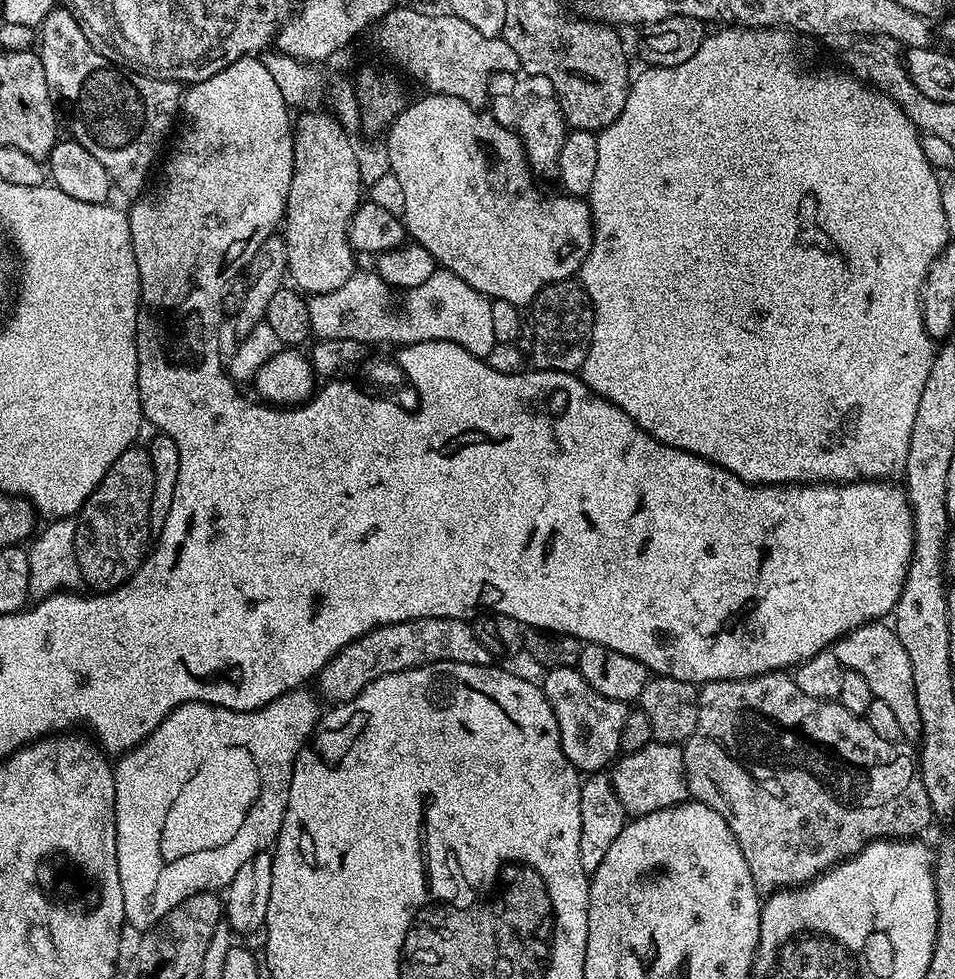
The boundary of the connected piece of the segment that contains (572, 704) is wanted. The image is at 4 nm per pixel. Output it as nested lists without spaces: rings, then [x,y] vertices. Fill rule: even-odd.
[[[579,667],[548,668],[545,673],[542,679],[544,696],[550,702],[558,722],[566,758],[570,758],[575,768],[584,774],[596,774],[607,769],[620,752],[622,722],[626,720],[629,705],[623,700],[611,700],[598,694],[598,690],[594,690],[594,686],[582,678]]]

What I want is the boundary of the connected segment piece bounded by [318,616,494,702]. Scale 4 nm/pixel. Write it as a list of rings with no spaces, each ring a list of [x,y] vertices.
[[[435,616],[397,624],[382,624],[372,632],[351,640],[320,671],[318,683],[320,683],[321,693],[319,692],[319,695],[325,701],[332,700],[328,702],[352,700],[366,685],[386,674],[394,674],[407,668],[432,666],[441,660],[467,664],[491,664],[494,657],[486,650],[486,646],[482,646],[482,642],[478,642],[475,627],[464,618],[452,620],[449,616]]]

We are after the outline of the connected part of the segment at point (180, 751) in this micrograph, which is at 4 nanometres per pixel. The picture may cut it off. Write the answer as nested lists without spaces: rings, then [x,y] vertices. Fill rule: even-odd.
[[[297,690],[272,700],[256,712],[235,712],[219,704],[201,704],[189,702],[179,704],[143,737],[135,746],[128,749],[115,761],[114,798],[116,799],[116,857],[118,858],[118,876],[122,878],[122,898],[124,899],[124,919],[136,928],[151,929],[170,910],[186,898],[199,892],[227,889],[228,883],[238,874],[238,869],[254,854],[265,851],[275,841],[276,835],[286,814],[288,791],[292,781],[292,770],[296,767],[296,758],[301,748],[309,743],[315,733],[317,723],[322,715],[321,701],[308,693],[308,690]],[[220,851],[220,872],[200,872],[204,868],[204,852]]]

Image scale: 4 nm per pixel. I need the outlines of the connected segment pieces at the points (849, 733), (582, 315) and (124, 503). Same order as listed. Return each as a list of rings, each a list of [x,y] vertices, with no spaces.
[[[783,671],[764,672],[760,676],[751,676],[748,680],[712,680],[699,689],[700,709],[698,710],[698,726],[694,726],[694,734],[684,741],[684,775],[688,782],[691,799],[700,804],[710,806],[726,818],[730,830],[740,844],[742,854],[750,866],[750,874],[757,886],[773,884],[776,890],[798,888],[821,876],[830,868],[844,860],[857,856],[868,844],[876,840],[902,840],[916,838],[928,828],[928,823],[934,820],[930,806],[930,798],[926,794],[926,786],[922,786],[922,778],[917,761],[903,748],[900,742],[886,738],[878,738],[874,730],[870,730],[864,716],[850,714],[835,700],[819,700],[810,698],[810,694],[802,694],[798,690],[795,679]]]
[[[572,278],[560,280],[556,284],[547,284],[532,299],[530,311],[530,325],[534,332],[531,363],[536,363],[533,365],[537,369],[579,373],[583,369],[588,344],[592,340],[592,306],[584,293],[583,284]]]
[[[133,446],[125,450],[122,454],[118,454],[118,458],[110,466],[110,470],[106,470],[106,474],[102,478],[102,482],[98,487],[91,492],[88,496],[88,501],[84,503],[83,508],[78,513],[78,519],[76,521],[76,533],[74,534],[74,550],[77,554],[78,570],[80,571],[80,579],[85,585],[87,583],[89,589],[95,590],[97,593],[109,592],[111,588],[116,588],[119,584],[126,584],[130,577],[136,573],[137,568],[140,567],[140,561],[144,559],[146,555],[146,548],[144,549],[144,539],[148,536],[148,516],[150,517],[150,505],[152,502],[152,463],[148,458],[147,447]]]

